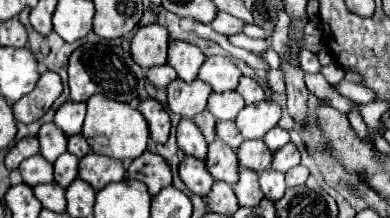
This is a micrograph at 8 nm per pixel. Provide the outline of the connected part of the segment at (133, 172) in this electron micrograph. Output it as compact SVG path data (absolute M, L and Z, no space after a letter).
M144 152L144 156L138 156L132 160L128 168L128 178L144 182L152 196L156 196L162 188L172 184L170 166L160 154L154 154L154 152Z

